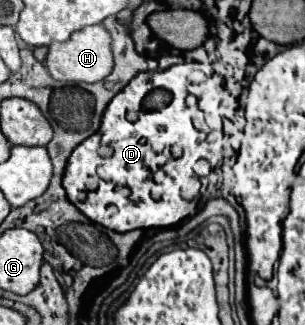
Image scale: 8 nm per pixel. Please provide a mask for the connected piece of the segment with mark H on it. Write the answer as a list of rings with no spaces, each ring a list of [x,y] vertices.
[[[102,24],[76,30],[66,42],[54,42],[48,46],[44,66],[50,72],[50,76],[54,76],[54,80],[60,82],[98,82],[106,78],[106,74],[110,74],[112,68],[110,34],[104,30]]]

